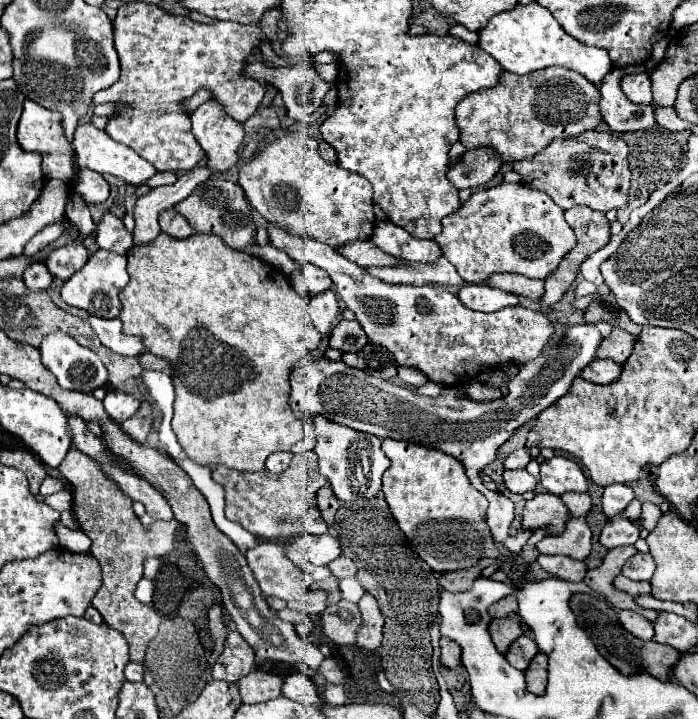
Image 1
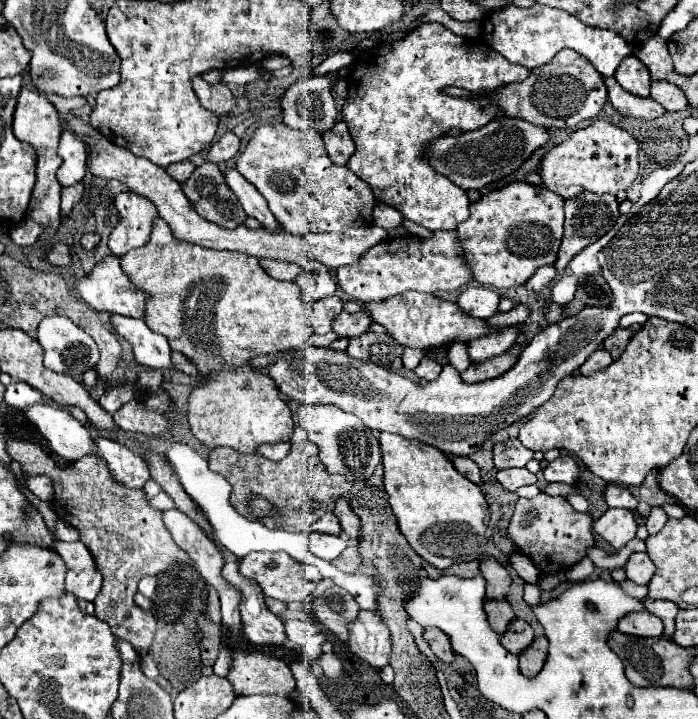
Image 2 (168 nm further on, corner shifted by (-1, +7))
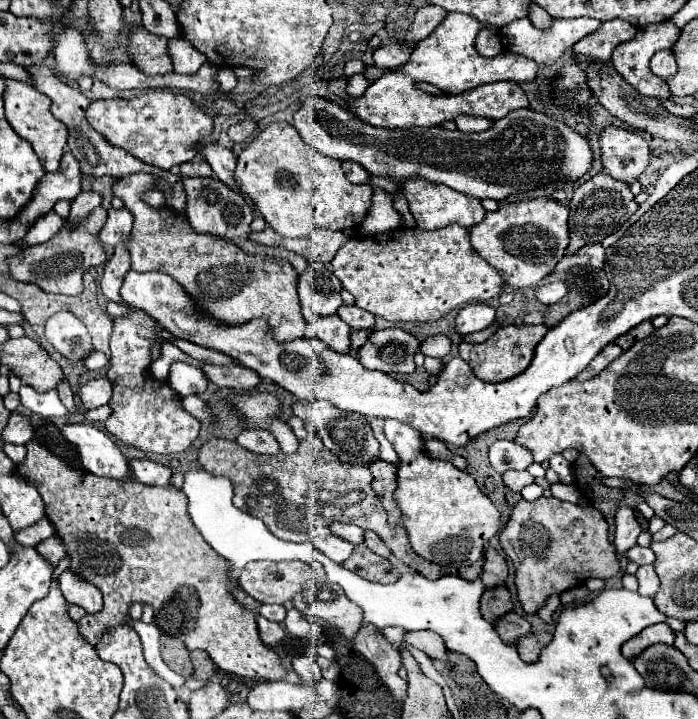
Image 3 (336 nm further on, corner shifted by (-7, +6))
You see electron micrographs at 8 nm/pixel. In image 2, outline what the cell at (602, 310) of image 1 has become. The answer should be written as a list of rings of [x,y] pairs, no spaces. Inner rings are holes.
[[[593,274],[593,276],[585,276],[581,278],[575,298],[563,308],[563,316],[573,316],[577,314],[583,306],[601,306],[601,304],[609,304],[613,298],[611,288],[607,286],[605,278],[601,274]]]

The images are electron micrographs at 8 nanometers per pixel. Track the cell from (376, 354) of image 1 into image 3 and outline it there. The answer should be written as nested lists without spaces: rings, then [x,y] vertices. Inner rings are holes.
[[[401,329],[373,331],[359,349],[359,361],[367,369],[385,373],[413,373],[413,355],[419,351],[419,341]]]

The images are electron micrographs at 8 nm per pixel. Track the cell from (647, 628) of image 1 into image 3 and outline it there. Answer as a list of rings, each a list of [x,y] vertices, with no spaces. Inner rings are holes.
[[[655,623],[655,625],[645,627],[641,633],[631,637],[629,641],[625,641],[623,643],[623,655],[627,659],[631,659],[631,657],[635,657],[637,653],[641,653],[645,647],[649,647],[653,643],[673,645],[673,639],[675,639],[675,633],[667,623]]]

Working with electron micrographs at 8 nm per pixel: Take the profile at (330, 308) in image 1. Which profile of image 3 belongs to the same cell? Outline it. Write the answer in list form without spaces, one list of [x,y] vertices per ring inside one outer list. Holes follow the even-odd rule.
[[[319,317],[309,325],[321,341],[339,353],[349,353],[349,333],[351,329],[341,321],[341,317]]]

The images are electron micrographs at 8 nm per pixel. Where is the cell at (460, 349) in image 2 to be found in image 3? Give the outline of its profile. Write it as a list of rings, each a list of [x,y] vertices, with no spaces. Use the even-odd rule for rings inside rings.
[[[471,303],[461,307],[455,321],[457,321],[457,327],[455,327],[457,333],[469,335],[489,327],[495,321],[495,309],[489,303]]]

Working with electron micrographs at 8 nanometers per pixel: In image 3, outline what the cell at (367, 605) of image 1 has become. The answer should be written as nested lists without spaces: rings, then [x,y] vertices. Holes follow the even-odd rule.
[[[363,625],[357,631],[353,645],[369,663],[373,663],[373,667],[377,669],[385,687],[389,689],[389,693],[393,693],[395,701],[403,703],[405,691],[407,691],[407,681],[403,681],[397,675],[397,669],[401,667],[401,655],[387,641],[387,637],[383,637],[383,633],[379,629],[375,629],[375,625]]]

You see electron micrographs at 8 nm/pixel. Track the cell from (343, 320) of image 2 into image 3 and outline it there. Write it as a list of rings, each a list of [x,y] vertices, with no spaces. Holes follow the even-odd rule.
[[[341,305],[339,309],[337,309],[337,315],[353,329],[353,331],[361,331],[361,329],[371,329],[373,327],[373,323],[375,323],[375,317],[369,313],[369,311],[365,311],[365,309],[359,309],[359,307],[345,307],[345,305]]]

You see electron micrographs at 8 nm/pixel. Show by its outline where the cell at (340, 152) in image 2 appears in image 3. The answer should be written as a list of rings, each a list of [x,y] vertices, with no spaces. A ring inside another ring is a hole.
[[[343,161],[343,171],[351,183],[367,183],[367,171],[363,165],[355,165],[353,161]]]

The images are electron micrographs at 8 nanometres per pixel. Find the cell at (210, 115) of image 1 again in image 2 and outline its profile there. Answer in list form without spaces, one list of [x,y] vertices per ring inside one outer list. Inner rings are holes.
[[[193,76],[191,78],[191,86],[199,98],[199,102],[215,112],[217,116],[227,116],[233,112],[235,108],[235,98],[231,94],[231,90],[225,86],[225,84],[217,84],[217,86],[211,86],[207,84],[201,76]]]

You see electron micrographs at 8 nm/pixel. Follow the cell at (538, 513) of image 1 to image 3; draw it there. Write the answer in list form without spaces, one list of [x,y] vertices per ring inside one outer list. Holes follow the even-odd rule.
[[[539,497],[537,501],[521,499],[513,507],[511,519],[499,539],[515,565],[515,585],[523,609],[535,613],[553,593],[563,593],[589,577],[609,579],[617,575],[619,559],[607,529],[603,515],[591,505],[581,507],[555,497]]]

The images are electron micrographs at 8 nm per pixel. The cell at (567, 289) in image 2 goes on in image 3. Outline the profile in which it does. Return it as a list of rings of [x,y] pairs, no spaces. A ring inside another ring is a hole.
[[[557,281],[557,283],[547,283],[547,285],[541,285],[537,289],[537,299],[543,303],[543,305],[555,305],[559,303],[563,297],[567,295],[567,285]]]

